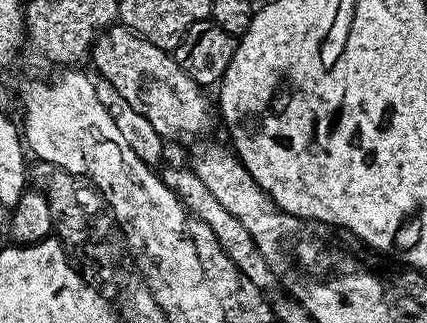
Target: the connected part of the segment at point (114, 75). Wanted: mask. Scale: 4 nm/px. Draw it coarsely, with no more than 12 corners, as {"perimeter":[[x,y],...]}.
{"perimeter":[[112,25],[91,46],[164,140],[210,129],[213,107],[174,54]]}

